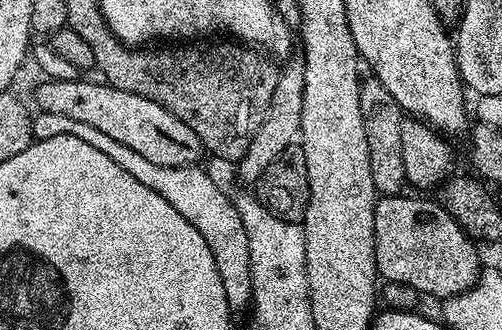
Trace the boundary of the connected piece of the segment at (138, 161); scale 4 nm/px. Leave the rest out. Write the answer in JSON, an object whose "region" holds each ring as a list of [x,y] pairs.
{"region":[[[39,111],[31,120],[31,134],[35,139],[48,139],[49,137],[61,137],[72,135],[81,137],[81,141],[89,141],[93,149],[101,149],[105,157],[113,157],[125,173],[133,173],[141,185],[149,185],[149,189],[156,191],[213,249],[213,257],[217,261],[217,273],[221,273],[221,285],[225,285],[225,297],[233,309],[246,308],[251,302],[251,257],[249,255],[249,237],[245,233],[245,225],[241,221],[241,213],[233,205],[229,197],[209,177],[209,173],[199,165],[193,167],[170,167],[169,165],[153,165],[137,153],[137,149],[129,149],[129,145],[121,145],[121,141],[113,141],[106,133],[100,133],[90,125],[82,121],[73,121],[73,117],[57,117],[57,113],[45,113]]]}

